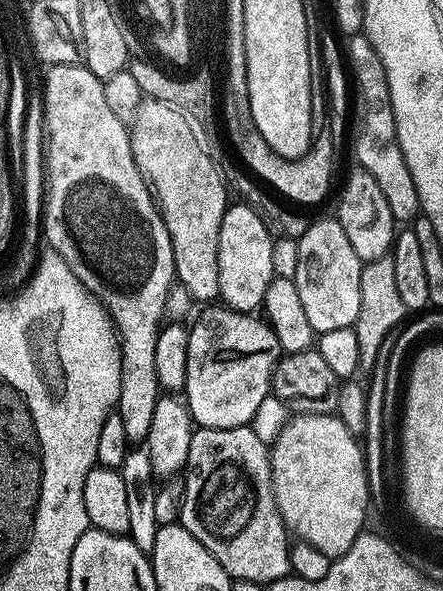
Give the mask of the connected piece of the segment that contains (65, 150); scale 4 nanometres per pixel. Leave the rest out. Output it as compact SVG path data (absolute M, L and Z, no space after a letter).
M83 63L79 65L54 65L47 72L48 74L44 77L44 129L48 132L48 141L46 137L46 152L43 154L43 168L46 170L46 192L43 194L42 237L45 242L49 241L52 244L49 246L53 252L64 258L64 262L74 271L76 278L103 303L117 328L121 340L120 366L122 372L120 374L120 398L116 401L115 412L120 414L122 428L126 431L128 442L144 443L147 439L147 432L150 431L150 423L153 422L156 401L162 396L162 390L154 371L154 347L156 346L156 337L162 328L160 315L166 311L168 295L176 281L172 240L166 231L164 214L161 213L160 206L156 204L156 198L152 196L152 190L149 189L147 181L144 180L134 163L134 155L128 138L129 126L120 121L118 115L114 115L114 111L110 111L110 107L106 103L103 80L92 74L87 65Z

